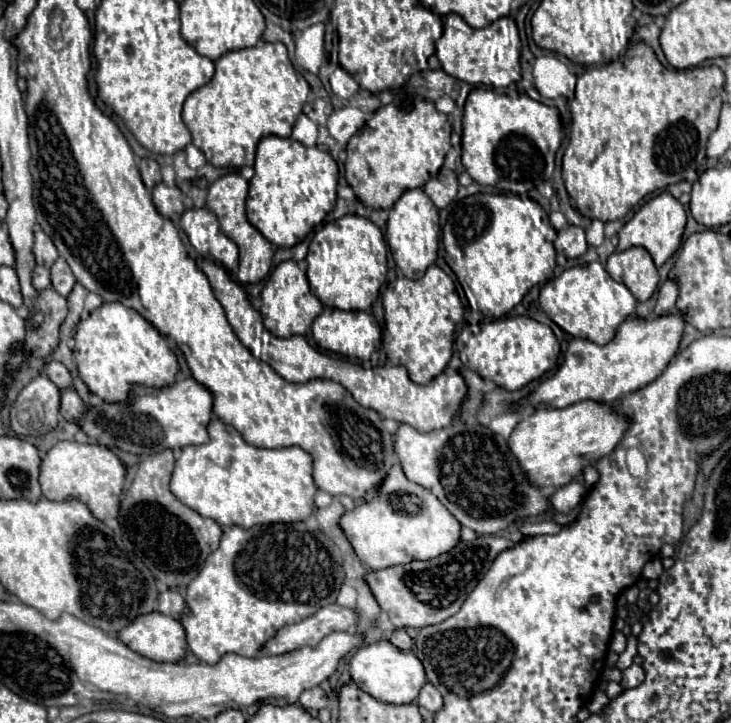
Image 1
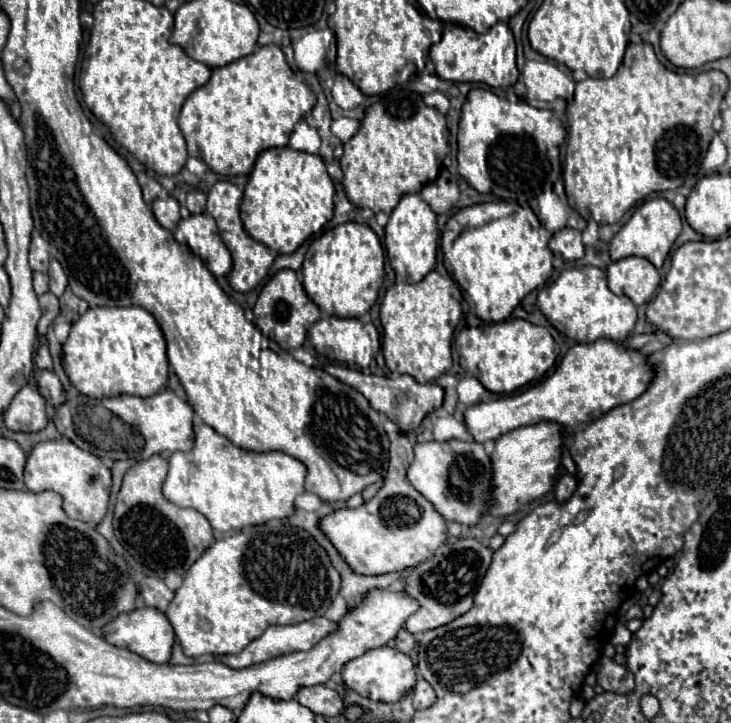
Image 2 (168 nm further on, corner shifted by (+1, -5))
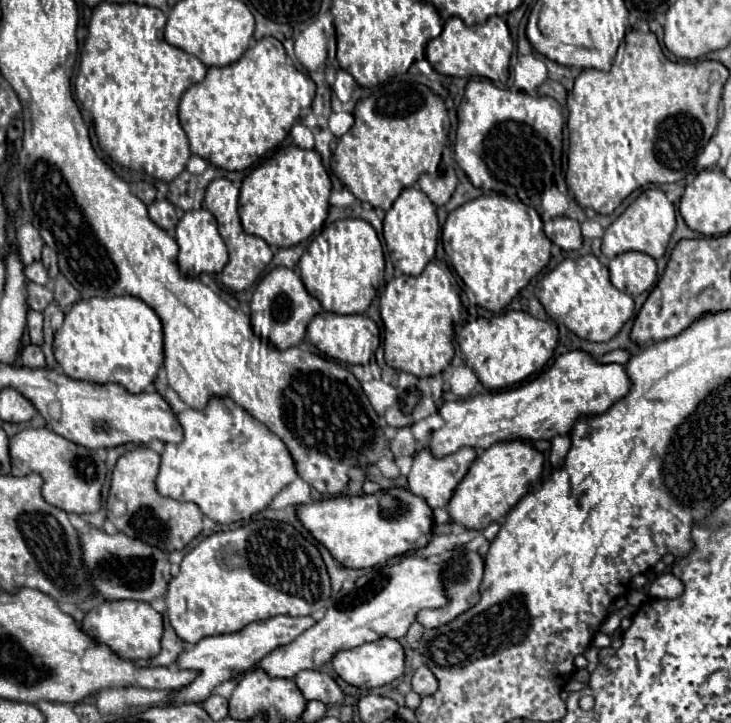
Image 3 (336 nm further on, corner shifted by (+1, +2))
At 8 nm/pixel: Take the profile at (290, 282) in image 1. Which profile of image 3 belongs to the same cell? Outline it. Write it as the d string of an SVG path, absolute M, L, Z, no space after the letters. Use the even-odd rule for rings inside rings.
M287 267L271 269L257 285L251 299L251 325L253 331L275 345L277 349L287 349L299 345L305 337L307 323L321 311L321 303L311 297L301 281L301 277Z

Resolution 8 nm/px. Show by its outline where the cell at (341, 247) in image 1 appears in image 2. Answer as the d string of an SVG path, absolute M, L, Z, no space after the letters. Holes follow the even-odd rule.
M345 222L313 240L303 260L303 288L307 296L329 316L361 318L375 304L383 284L385 250L377 234L357 222Z

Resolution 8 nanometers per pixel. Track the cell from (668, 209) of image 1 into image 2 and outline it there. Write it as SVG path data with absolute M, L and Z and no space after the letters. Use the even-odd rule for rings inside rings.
M651 198L643 202L633 212L629 222L613 236L613 240L609 242L609 254L611 254L611 260L641 256L641 258L647 258L655 268L661 268L679 234L681 234L681 216L675 210L675 206L665 198Z

